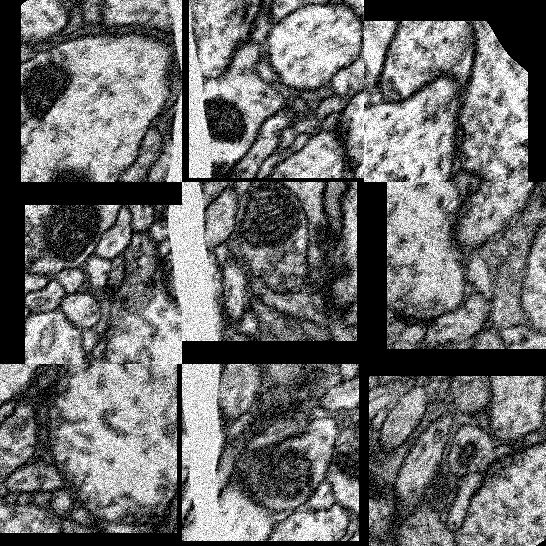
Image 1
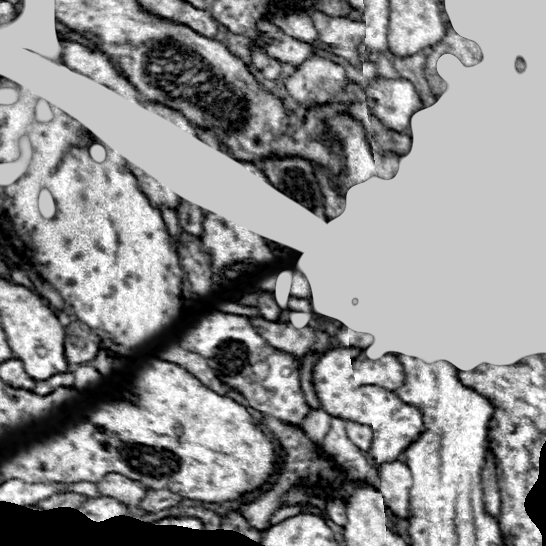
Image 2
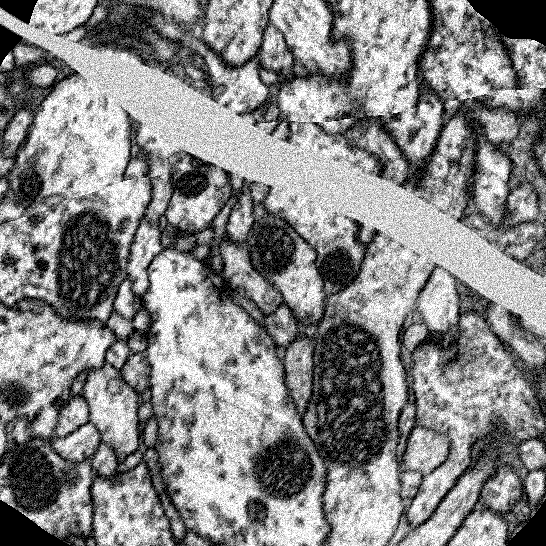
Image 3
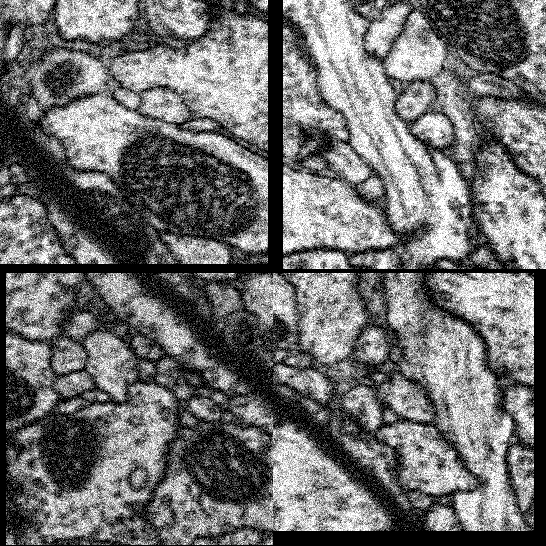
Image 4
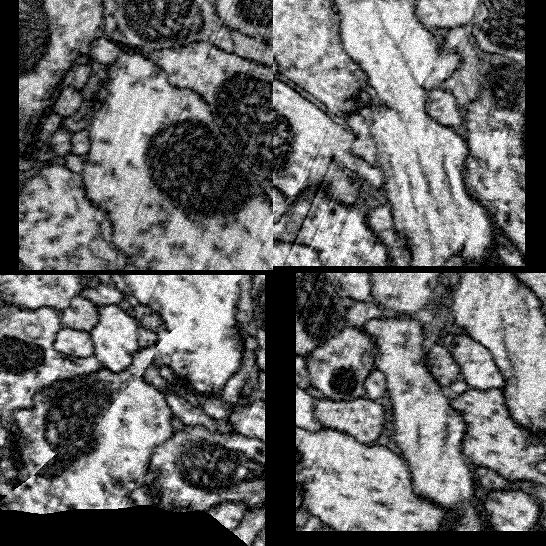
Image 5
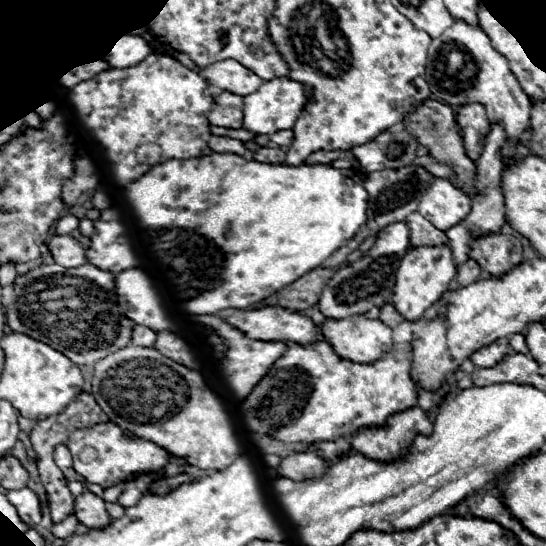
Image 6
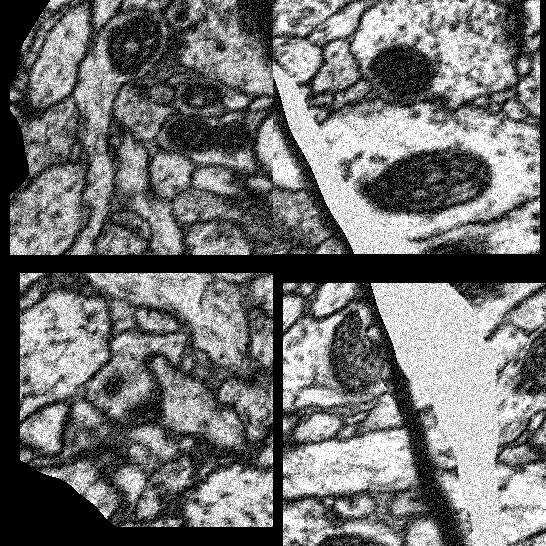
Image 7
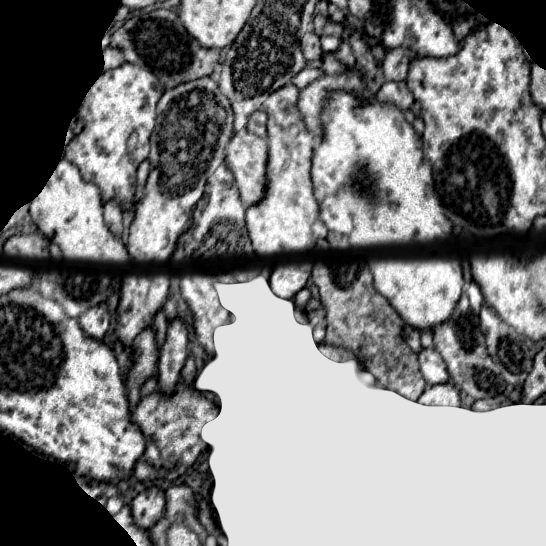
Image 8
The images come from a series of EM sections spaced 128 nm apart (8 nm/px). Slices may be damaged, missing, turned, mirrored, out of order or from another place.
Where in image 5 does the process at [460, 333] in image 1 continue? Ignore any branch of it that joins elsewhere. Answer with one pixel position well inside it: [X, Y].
[440, 105]

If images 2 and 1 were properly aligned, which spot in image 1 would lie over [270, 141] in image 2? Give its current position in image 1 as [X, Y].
[328, 285]

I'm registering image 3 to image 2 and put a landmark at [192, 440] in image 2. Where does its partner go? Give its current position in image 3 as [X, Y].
[62, 178]

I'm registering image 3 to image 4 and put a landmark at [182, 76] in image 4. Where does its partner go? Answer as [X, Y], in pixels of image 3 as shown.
[452, 443]

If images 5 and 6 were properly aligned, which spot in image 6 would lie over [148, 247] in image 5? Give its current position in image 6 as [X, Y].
[190, 177]

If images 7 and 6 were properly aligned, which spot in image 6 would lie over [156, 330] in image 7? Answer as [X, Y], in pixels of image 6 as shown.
[495, 366]

